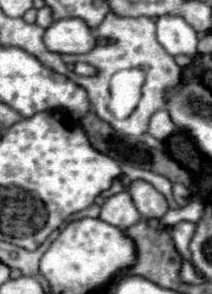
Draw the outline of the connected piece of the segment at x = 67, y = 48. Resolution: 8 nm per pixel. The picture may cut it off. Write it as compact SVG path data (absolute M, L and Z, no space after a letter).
M59 19L45 29L45 47L57 55L87 53L95 45L91 29L81 19Z

